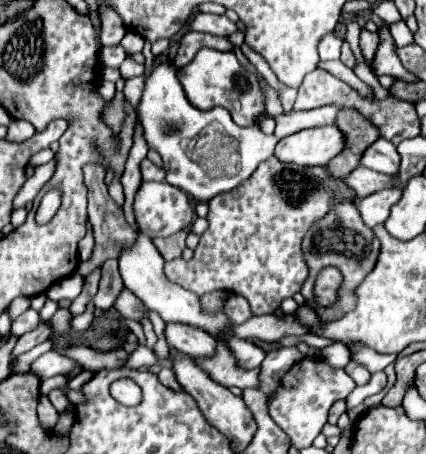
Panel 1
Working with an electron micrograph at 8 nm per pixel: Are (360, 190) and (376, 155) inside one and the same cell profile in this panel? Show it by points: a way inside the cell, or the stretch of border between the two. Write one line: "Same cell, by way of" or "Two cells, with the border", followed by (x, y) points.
Two cells, with the border (360, 165), (366, 166), (371, 170), (376, 170), (377, 172), (380, 172), (381, 174), (390, 177)

